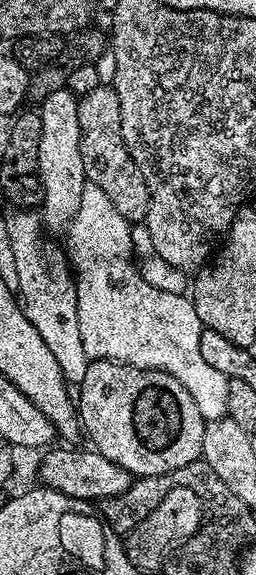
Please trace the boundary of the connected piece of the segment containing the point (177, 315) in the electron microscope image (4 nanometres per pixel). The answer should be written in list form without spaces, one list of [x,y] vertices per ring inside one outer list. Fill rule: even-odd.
[[[85,182],[84,192],[82,193],[82,205],[78,205],[74,221],[68,224],[66,228],[68,234],[68,255],[71,270],[74,272],[77,297],[78,297],[78,324],[79,332],[82,335],[82,344],[89,360],[93,359],[113,359],[115,363],[125,363],[131,367],[145,367],[151,371],[166,371],[171,373],[175,379],[180,380],[180,386],[185,387],[186,393],[190,393],[190,397],[194,397],[194,401],[198,405],[198,409],[202,413],[204,420],[223,419],[227,416],[226,409],[226,393],[228,392],[228,378],[222,373],[212,371],[210,365],[206,365],[202,361],[202,352],[197,349],[196,341],[198,338],[198,320],[196,318],[196,310],[190,305],[189,300],[184,297],[174,297],[165,291],[156,291],[154,285],[143,282],[140,278],[140,268],[137,267],[135,258],[132,253],[132,228],[128,220],[122,217],[122,213],[118,213],[118,209],[114,209],[114,201],[110,201],[110,197],[106,197],[106,193],[102,193],[102,189],[98,189],[98,185]]]

